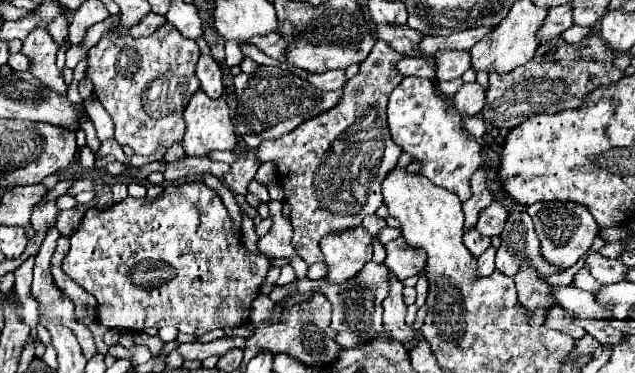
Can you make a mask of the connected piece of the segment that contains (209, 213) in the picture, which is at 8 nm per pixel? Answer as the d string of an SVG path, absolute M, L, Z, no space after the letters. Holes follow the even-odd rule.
M191 182L191 184L168 185L164 188L161 196L155 200L135 200L135 198L125 198L119 204L113 204L111 208L105 210L97 210L97 208L89 208L77 228L77 232L71 236L71 250L63 260L63 272L73 278L79 286L83 286L89 294L93 294L97 298L97 320L109 328L129 328L129 332L141 332L145 328L165 328L165 326L175 326L179 332L185 334L195 334L195 336L203 336L215 328L229 328L229 326L241 326L249 320L249 308L251 302L259 296L259 286L263 284L267 270L271 268L269 260L263 254L257 252L249 252L239 236L239 230L233 226L233 220L225 208L225 204L221 202L219 194L211 188L207 188L203 182ZM223 288L225 294L229 294L229 290L233 292L233 304L221 304L221 296L223 296Z

